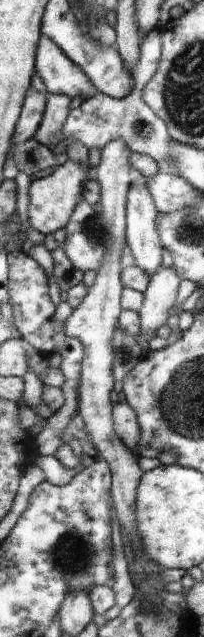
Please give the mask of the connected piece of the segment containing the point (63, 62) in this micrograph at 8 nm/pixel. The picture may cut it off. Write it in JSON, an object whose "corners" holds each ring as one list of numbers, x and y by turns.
{"corners":[[41,34,36,54,36,71,47,92,66,95,69,99,91,99,97,95,97,87,85,75,84,70,68,58,53,43,53,39]]}

